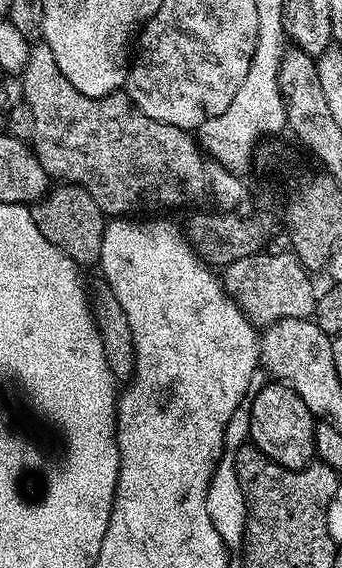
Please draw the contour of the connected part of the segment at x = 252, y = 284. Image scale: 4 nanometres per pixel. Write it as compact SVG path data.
M291 252L285 254L251 254L234 264L223 267L222 285L224 291L238 304L238 308L257 328L287 318L313 317L318 290L312 287L313 275Z

